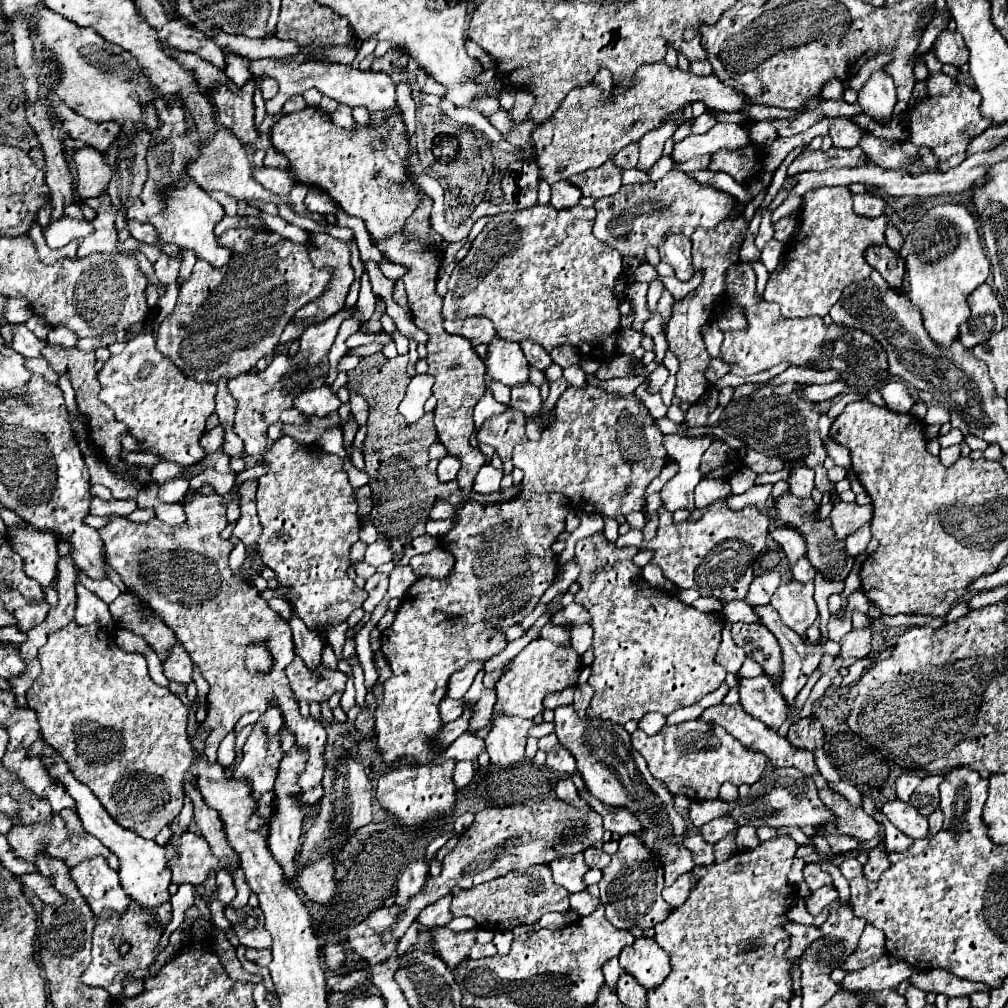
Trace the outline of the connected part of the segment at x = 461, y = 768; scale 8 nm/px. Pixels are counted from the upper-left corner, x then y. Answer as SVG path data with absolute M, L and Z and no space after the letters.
M458 761L456 771L454 771L454 785L458 789L464 789L470 783L472 775L474 775L474 765L466 763L466 761Z

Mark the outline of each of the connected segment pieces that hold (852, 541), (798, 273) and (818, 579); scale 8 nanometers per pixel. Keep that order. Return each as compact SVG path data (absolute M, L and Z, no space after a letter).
M866 525L866 527L860 527L854 535L850 535L846 539L846 553L850 557L856 557L856 555L864 553L866 547L868 547L868 541L870 541L870 527Z
M820 187L802 195L802 209L798 217L798 231L786 243L786 251L778 267L770 273L768 285L764 289L764 301L778 303L784 317L824 317L830 307L840 299L840 293L854 281L870 279L872 267L866 263L866 251L870 247L886 245L886 215L880 217L862 217L852 209L852 193L846 187Z
M820 573L814 577L814 599L816 599L816 605L820 609L820 632L821 641L820 644L825 644L828 638L828 617L830 617L830 611L828 611L828 597L832 593L842 593L844 591L844 581L830 581L826 577L822 577Z

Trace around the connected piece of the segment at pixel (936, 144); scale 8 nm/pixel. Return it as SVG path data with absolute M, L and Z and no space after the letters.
M960 83L950 95L946 97L930 95L908 113L908 129L912 143L930 147L936 153L940 173L962 163L966 159L964 151L968 141L990 127L990 123L986 123L986 119L978 115L978 103L980 103L978 91L974 91L974 87Z

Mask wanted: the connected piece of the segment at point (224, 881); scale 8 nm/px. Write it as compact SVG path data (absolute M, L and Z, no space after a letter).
M224 869L218 871L218 883L216 883L216 893L218 893L218 899L228 905L232 903L232 899L236 897L236 887L234 887L234 881L232 881L232 875Z

